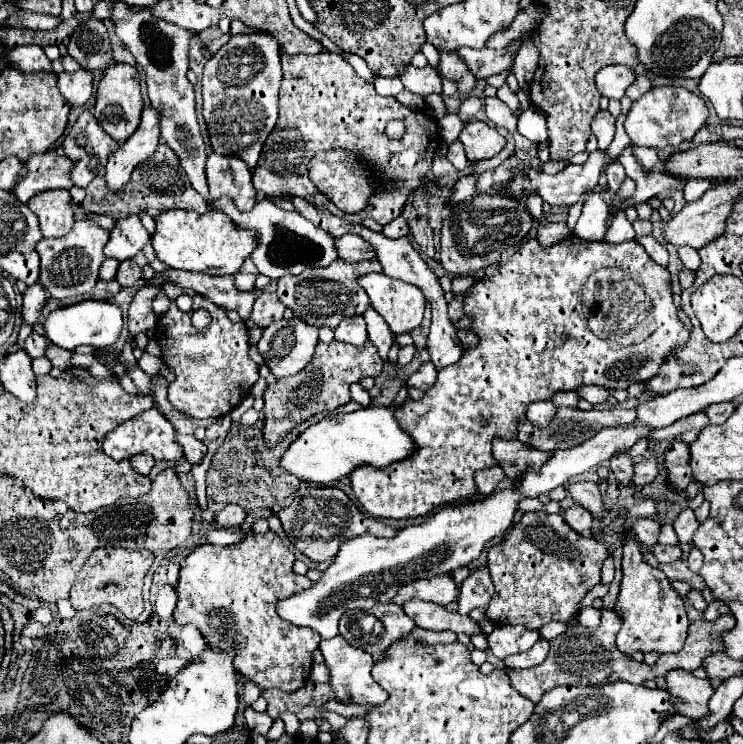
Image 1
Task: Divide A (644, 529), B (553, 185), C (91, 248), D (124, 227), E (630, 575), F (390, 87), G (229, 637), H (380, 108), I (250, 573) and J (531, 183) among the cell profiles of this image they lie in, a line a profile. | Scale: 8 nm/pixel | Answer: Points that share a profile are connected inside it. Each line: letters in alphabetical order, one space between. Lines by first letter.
A
B J
C
D
E
F
G I
H

